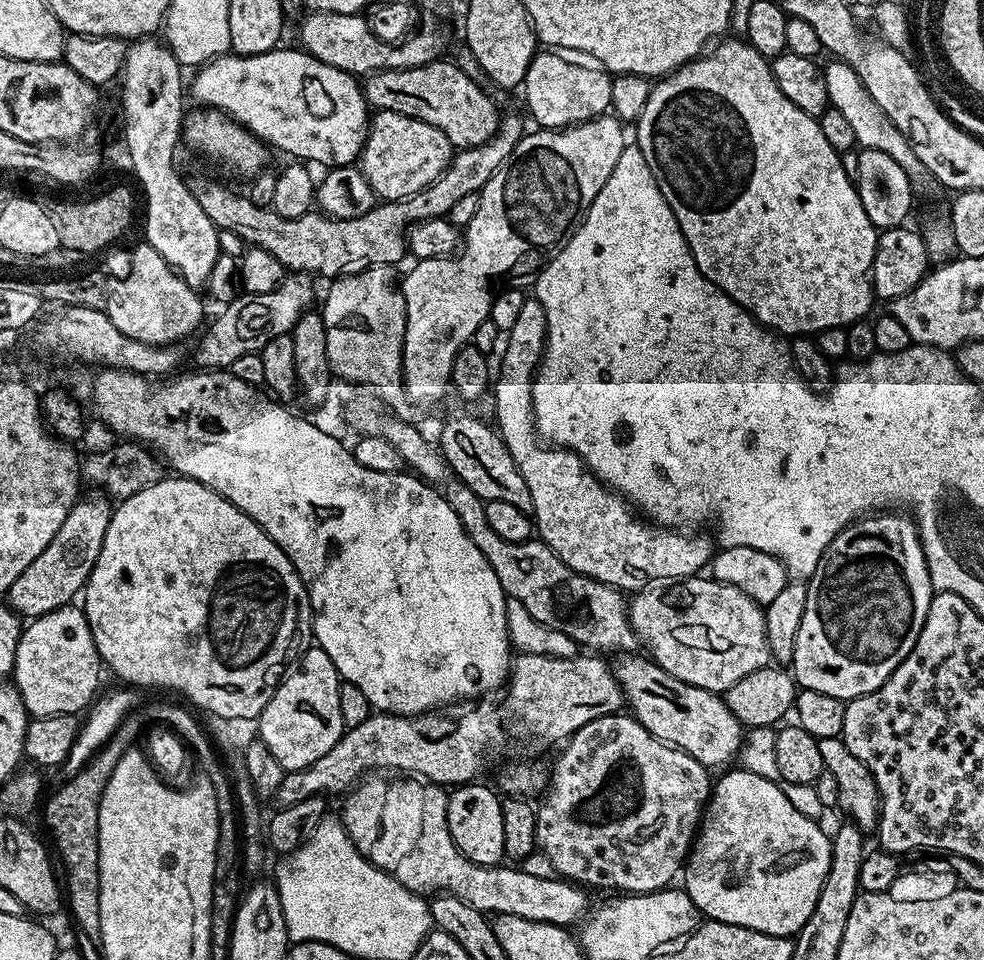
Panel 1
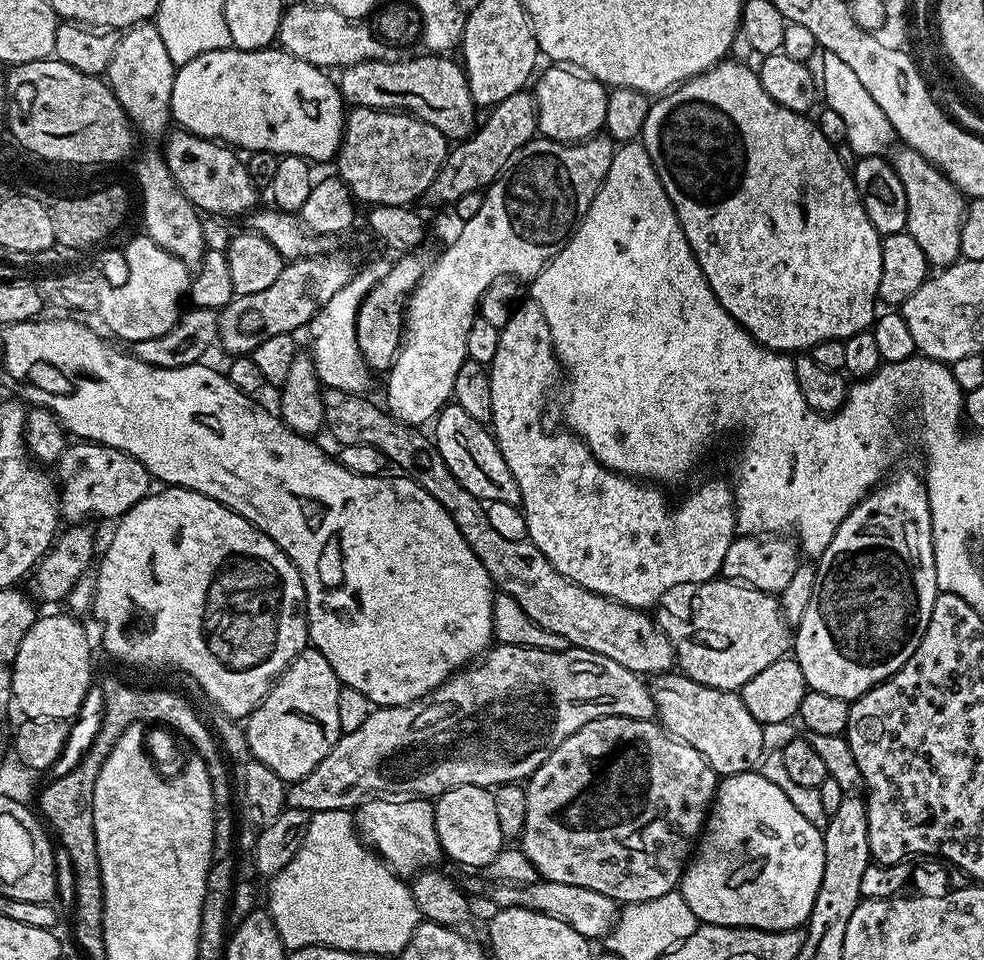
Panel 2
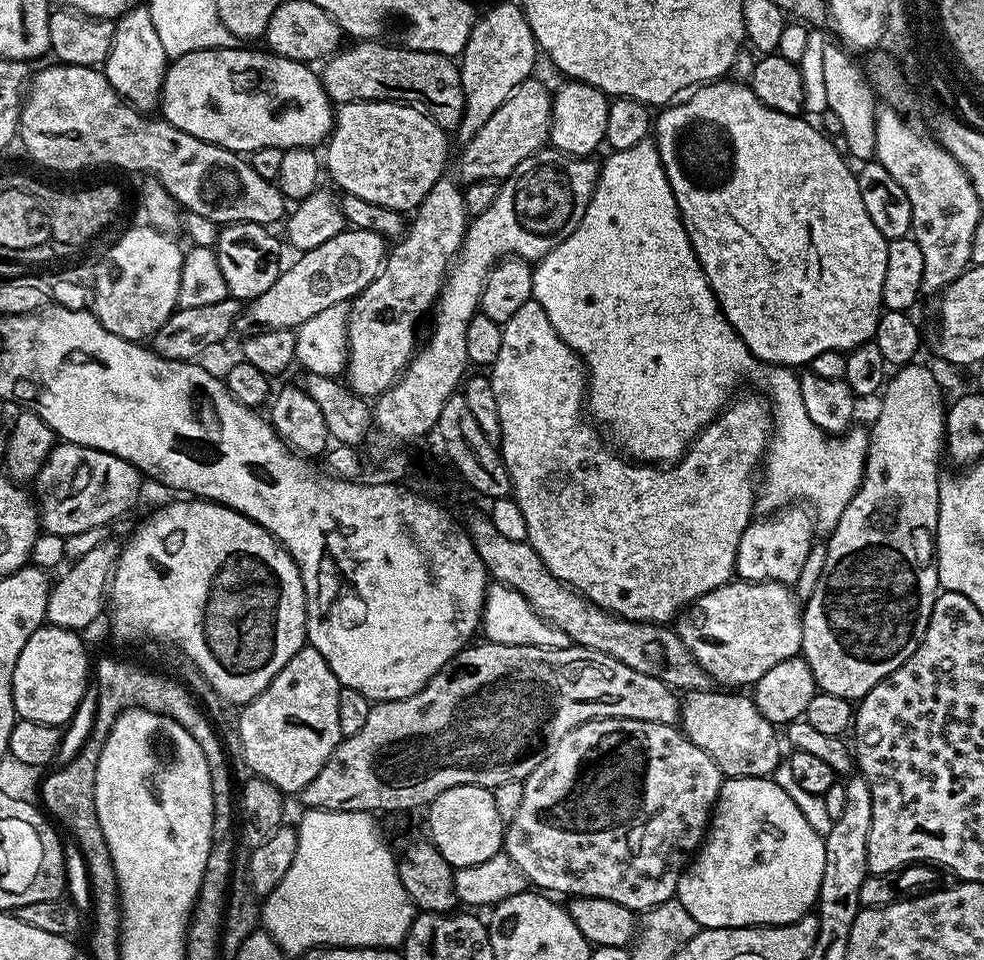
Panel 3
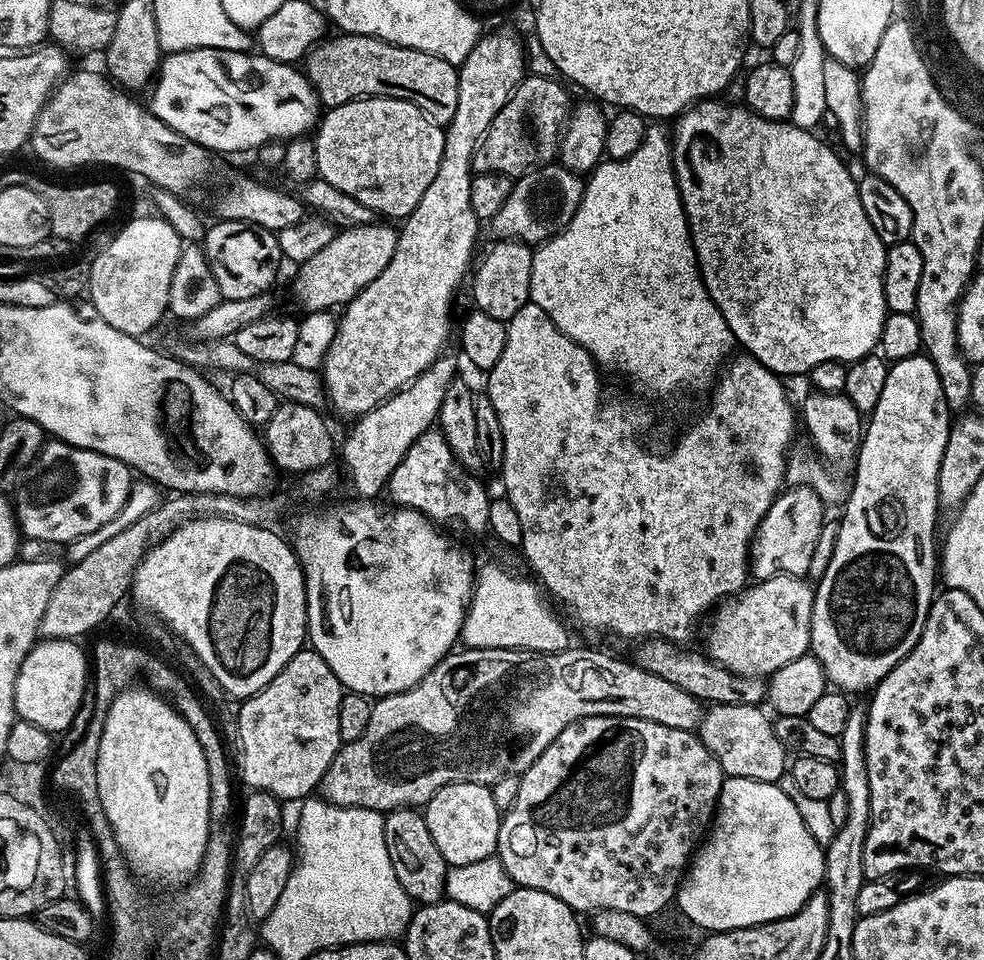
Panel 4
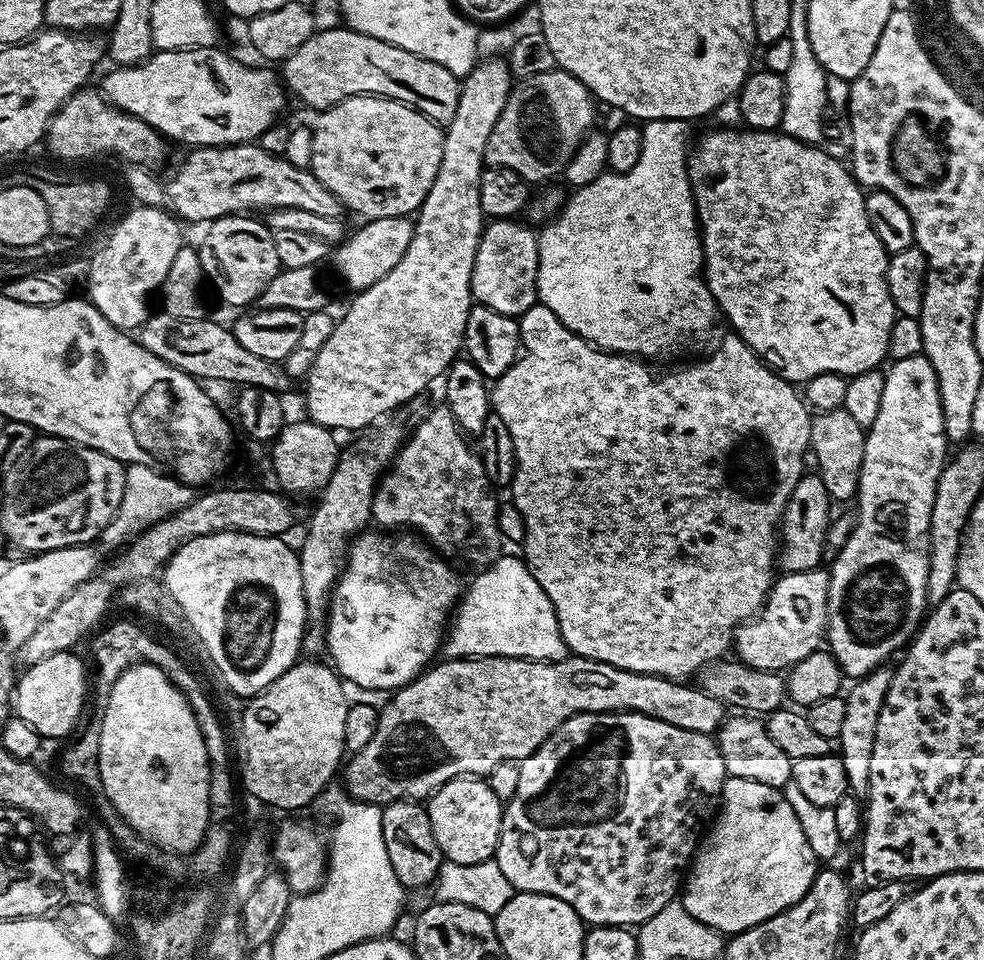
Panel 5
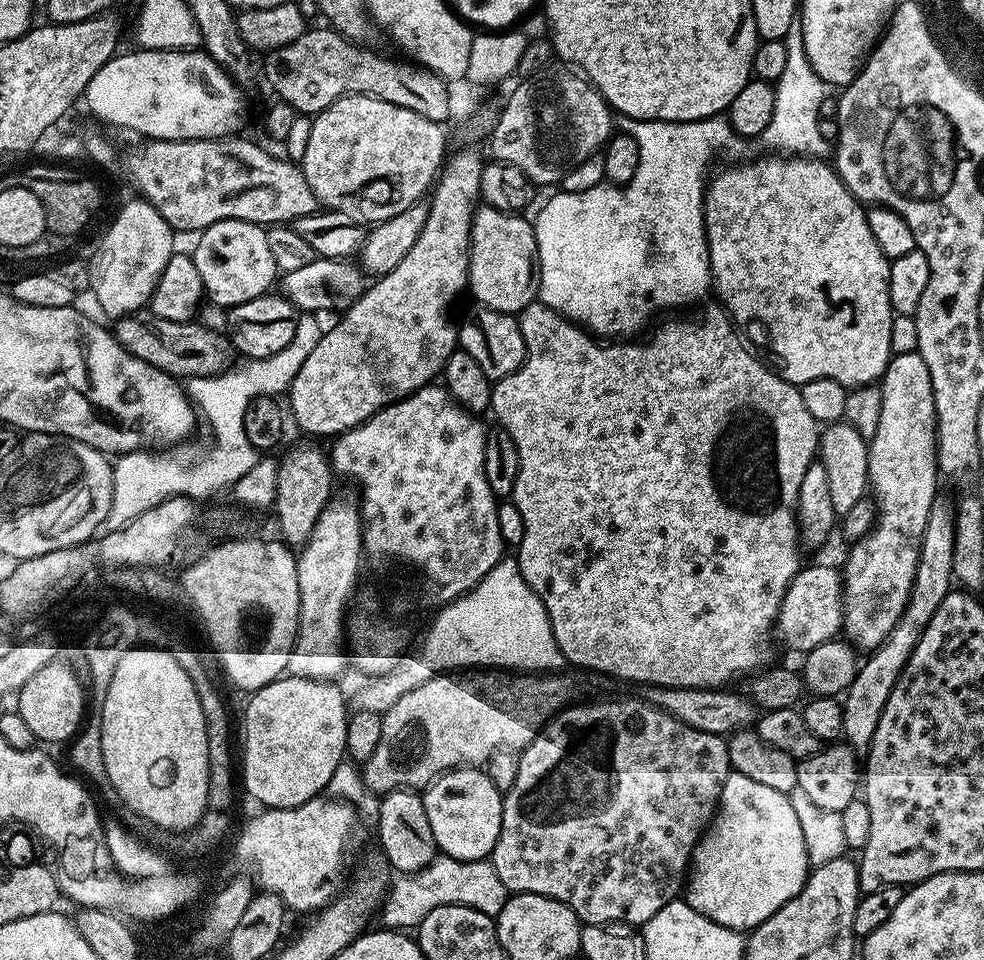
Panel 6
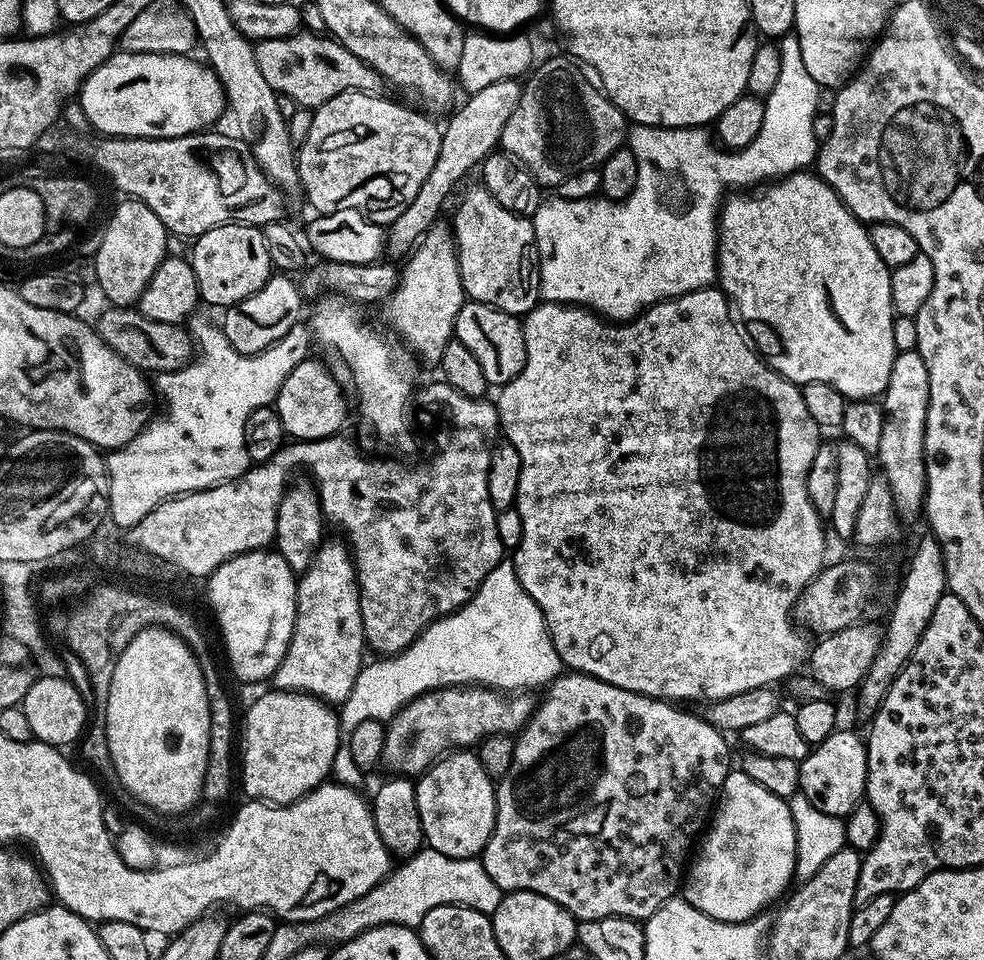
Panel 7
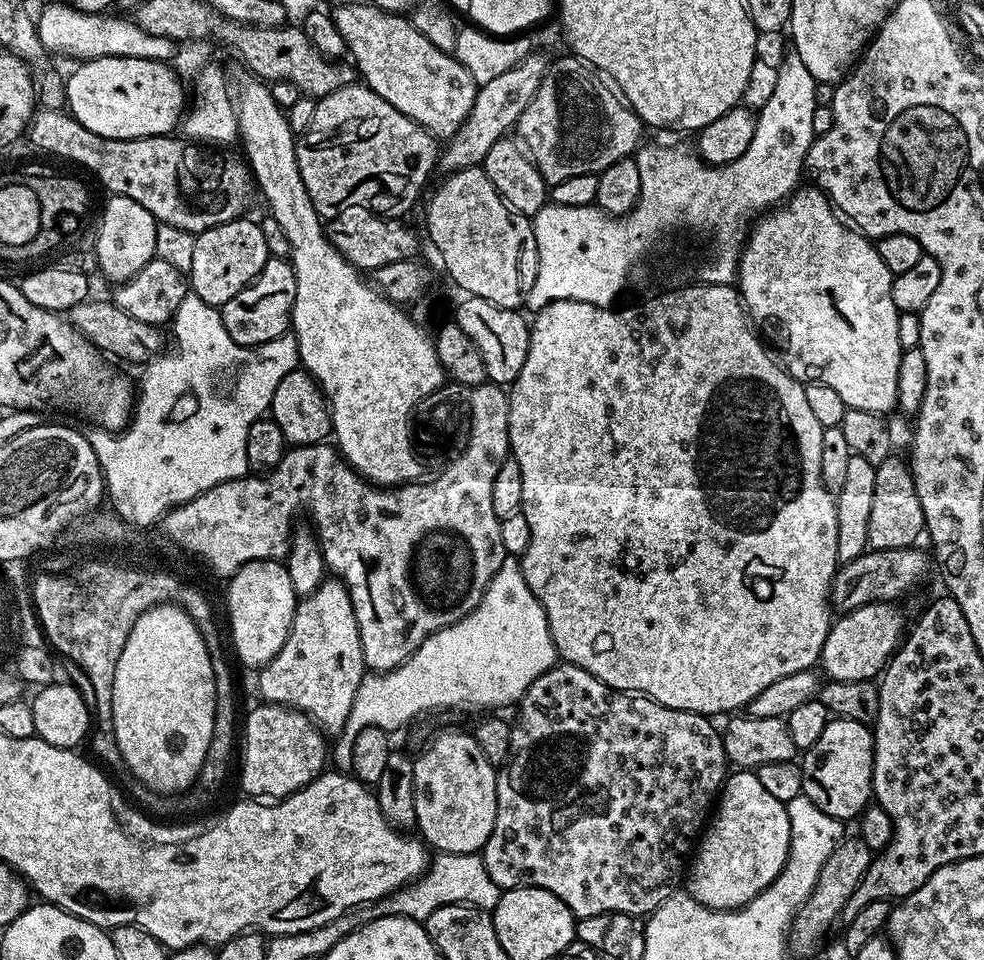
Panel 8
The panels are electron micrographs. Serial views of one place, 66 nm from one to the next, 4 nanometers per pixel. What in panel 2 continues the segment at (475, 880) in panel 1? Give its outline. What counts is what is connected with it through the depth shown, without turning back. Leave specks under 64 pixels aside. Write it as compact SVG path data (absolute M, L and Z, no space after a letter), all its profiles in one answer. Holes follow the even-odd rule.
M369 798L359 805L354 819L360 834L360 839L401 878L411 878L421 869L428 870L442 860L438 834L434 826L434 807L427 799L414 798L408 803L395 804L392 798ZM537 878L532 884L497 883L492 892L492 900L500 908L529 908L535 912L546 914L550 918L558 918L558 922L566 922L570 930L585 936L590 942L603 941L618 919L617 901L606 894L598 894L598 890L586 890L586 886L566 886L566 882L550 882Z

